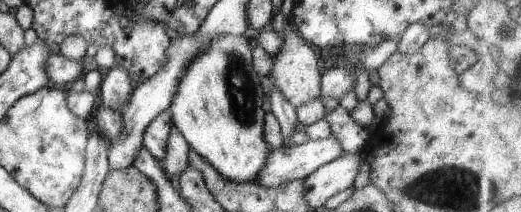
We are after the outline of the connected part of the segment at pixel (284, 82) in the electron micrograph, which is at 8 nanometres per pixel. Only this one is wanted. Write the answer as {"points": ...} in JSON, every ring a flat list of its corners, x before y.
{"points":[[289,30,282,34,284,44,281,51,273,59,272,71,269,75,273,84,282,91,286,100,292,106,298,108,311,100,321,96,321,76,318,69,318,56,314,53,314,47,307,43,297,32]]}

